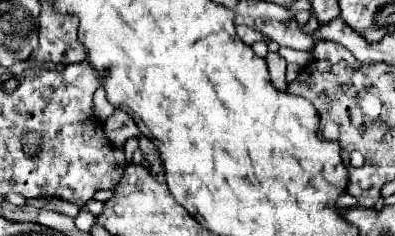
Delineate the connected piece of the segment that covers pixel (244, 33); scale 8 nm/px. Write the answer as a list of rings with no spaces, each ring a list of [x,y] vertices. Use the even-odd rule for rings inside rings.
[[[239,25],[239,27],[237,27],[237,35],[239,35],[241,41],[247,43],[247,45],[253,45],[255,41],[267,41],[267,37],[265,37],[263,33],[259,33],[259,31],[251,29],[251,27],[245,27],[245,25]]]

